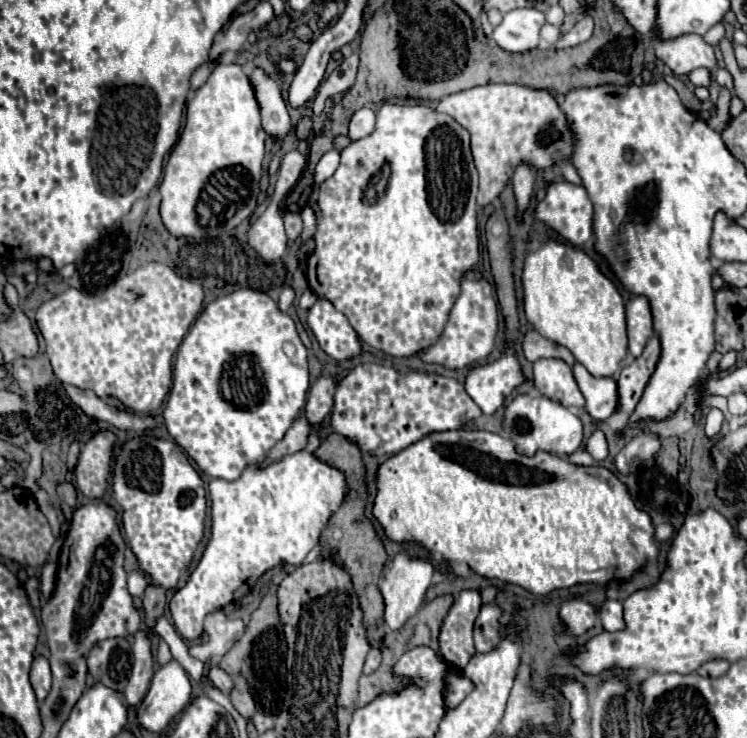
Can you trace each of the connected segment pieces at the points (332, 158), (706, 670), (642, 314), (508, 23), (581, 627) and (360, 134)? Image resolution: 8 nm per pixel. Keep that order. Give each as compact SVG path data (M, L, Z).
M329 150L327 154L323 154L323 158L317 162L315 166L315 182L321 184L325 182L339 166L339 152L337 150Z
M711 660L711 662L705 662L697 670L697 674L701 674L701 676L723 676L729 670L729 666L731 664L727 660Z
M645 296L629 298L625 304L625 316L627 316L627 336L629 336L629 354L641 356L647 340L653 336L653 322L651 322L651 310L649 300Z
M517 8L503 16L495 26L491 38L507 52L527 52L537 48L539 30L545 22L545 14L535 8Z
M569 600L561 606L559 618L565 622L569 636L581 636L595 624L597 610L583 600Z
M355 112L349 122L349 138L355 142L359 138L365 138L375 128L375 112Z

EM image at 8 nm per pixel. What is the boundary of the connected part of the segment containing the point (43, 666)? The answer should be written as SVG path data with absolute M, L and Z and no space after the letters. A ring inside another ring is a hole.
M35 656L33 658L33 664L31 664L31 684L33 684L33 690L37 694L37 700L43 702L45 696L49 694L51 690L51 670L49 670L49 660L43 658L43 656Z

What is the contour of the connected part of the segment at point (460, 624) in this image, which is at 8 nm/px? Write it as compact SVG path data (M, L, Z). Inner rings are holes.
M463 590L443 620L439 646L445 662L453 668L463 670L477 652L473 646L473 622L481 604L477 590Z

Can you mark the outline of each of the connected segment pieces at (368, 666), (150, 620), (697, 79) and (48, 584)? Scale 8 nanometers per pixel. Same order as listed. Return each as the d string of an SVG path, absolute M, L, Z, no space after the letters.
M371 648L369 654L367 654L367 660L365 660L365 666L363 666L363 674L371 674L379 668L381 664L381 652L377 648Z
M149 584L143 594L143 612L145 612L145 622L149 628L155 626L155 620L163 614L167 600L165 600L165 590L157 584Z
M697 68L689 74L689 80L695 84L695 86L705 86L709 88L715 80L713 80L713 72L707 70L707 68Z
M45 564L41 570L41 592L45 598L51 598L55 590L55 576L57 576L57 566L55 564Z

